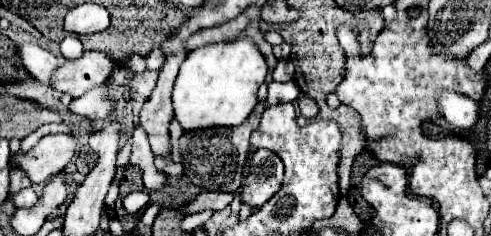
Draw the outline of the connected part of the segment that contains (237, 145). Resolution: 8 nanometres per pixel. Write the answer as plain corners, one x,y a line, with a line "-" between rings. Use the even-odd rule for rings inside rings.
262,84
258,90
258,106
240,126
200,128
192,132
184,132
180,136
182,166
184,166
184,174
192,180
192,184
206,188
206,190
224,190
224,192
236,192
240,188
242,168
250,152
250,134
260,124
260,116
266,108
266,92
268,92
268,84

